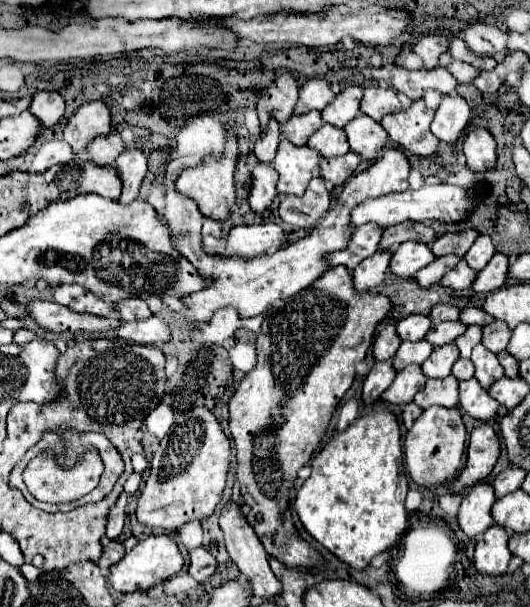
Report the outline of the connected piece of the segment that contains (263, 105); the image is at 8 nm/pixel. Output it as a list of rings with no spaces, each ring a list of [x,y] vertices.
[[[280,73],[270,83],[270,87],[260,95],[258,99],[258,117],[260,125],[264,127],[270,117],[276,117],[280,123],[284,123],[296,107],[298,101],[298,81],[292,73]]]

